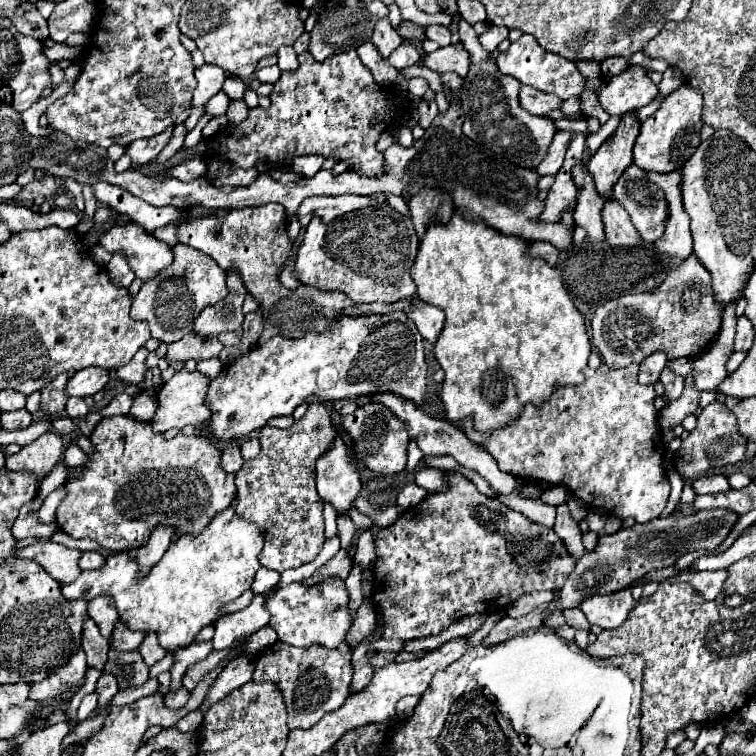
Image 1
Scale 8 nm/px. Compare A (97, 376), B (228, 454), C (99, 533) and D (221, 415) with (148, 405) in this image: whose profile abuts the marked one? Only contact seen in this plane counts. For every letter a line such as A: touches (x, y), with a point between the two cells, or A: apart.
A: apart
B: apart
C: touches (138, 420)
D: apart

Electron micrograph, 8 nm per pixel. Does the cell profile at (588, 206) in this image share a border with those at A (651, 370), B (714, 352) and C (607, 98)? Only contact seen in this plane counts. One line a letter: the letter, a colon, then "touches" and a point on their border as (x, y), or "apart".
A: apart
B: apart
C: apart

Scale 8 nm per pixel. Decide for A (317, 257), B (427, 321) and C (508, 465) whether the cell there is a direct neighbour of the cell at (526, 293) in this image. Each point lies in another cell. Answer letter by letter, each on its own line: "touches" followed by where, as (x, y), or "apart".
A: touches (411, 267)
B: touches (440, 309)
C: touches (523, 409)

